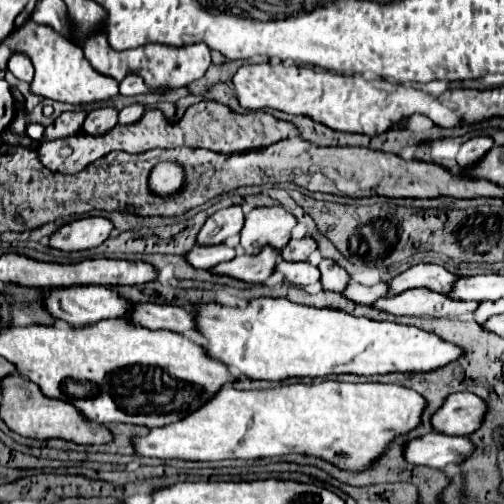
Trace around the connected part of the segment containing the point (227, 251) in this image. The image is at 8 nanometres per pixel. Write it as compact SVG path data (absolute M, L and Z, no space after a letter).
M194 245L188 253L186 253L186 261L188 265L192 265L194 269L210 269L222 261L230 261L234 259L236 251L228 245L212 245L212 247L198 247Z

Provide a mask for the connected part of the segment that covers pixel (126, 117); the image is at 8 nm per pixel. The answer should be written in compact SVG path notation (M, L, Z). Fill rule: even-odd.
M130 105L120 111L118 121L120 121L120 125L132 125L132 123L140 121L142 115L144 115L144 105Z

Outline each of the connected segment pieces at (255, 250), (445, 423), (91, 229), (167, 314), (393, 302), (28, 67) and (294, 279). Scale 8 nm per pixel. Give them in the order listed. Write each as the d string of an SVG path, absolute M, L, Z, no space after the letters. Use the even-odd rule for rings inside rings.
M258 207L246 215L240 231L240 245L248 255L258 255L264 247L280 251L296 225L296 217L284 207Z
M474 393L450 395L444 405L434 413L432 425L446 435L472 435L480 429L486 417L488 405Z
M82 217L56 229L48 245L60 251L84 251L104 243L112 231L114 225L104 217Z
M138 303L138 313L134 313L134 325L142 325L146 329L166 329L174 333L198 331L194 323L194 313L174 305L154 305L154 303Z
M412 289L400 293L398 297L382 297L372 303L374 309L386 311L392 315L420 315L420 317L446 317L446 315L464 315L474 313L478 303L474 301L450 301L442 293L430 289Z
M14 53L14 55L8 59L6 69L8 69L16 79L22 79L22 81L26 81L26 83L30 83L30 81L34 79L32 61L30 61L24 53L22 53L22 57L18 57L18 59L16 59L16 53Z
M280 261L276 265L278 273L284 275L284 281L292 287L298 287L298 289L304 289L306 285L312 285L316 281L320 281L320 271L310 265L310 263L288 263L288 261Z

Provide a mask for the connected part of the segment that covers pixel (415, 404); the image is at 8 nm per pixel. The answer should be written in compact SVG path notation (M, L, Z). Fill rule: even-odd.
M324 379L318 383L294 383L280 385L262 391L238 391L230 385L208 401L202 409L190 413L178 423L166 427L154 427L146 437L136 437L134 447L138 455L158 459L186 459L186 461L220 461L220 459L264 459L300 453L318 457L338 469L360 473L368 471L390 447L398 435L406 435L422 423L426 399L400 385L382 383L338 383Z

